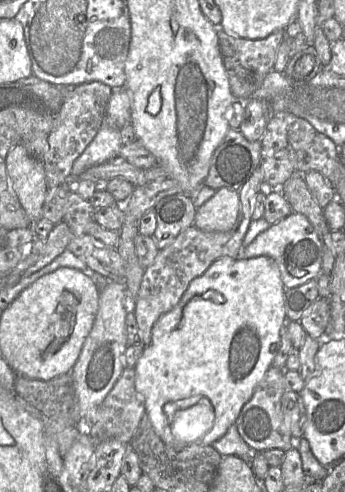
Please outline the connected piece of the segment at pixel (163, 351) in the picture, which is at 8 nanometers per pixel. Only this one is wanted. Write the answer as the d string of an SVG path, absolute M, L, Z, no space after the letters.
M224 256L215 260L202 275L194 278L190 282L186 292L181 297L179 303L170 311L163 314L156 321L152 328L151 343L145 346L142 355L137 360L134 367L135 387L142 396L142 402L145 406L145 412L148 415L157 436L166 445L174 448L177 451L180 451L183 447L188 445L186 443L179 442L172 434L171 427L164 413L163 407L167 402L200 395L206 397L210 401L214 409L215 419L212 429L207 432L204 437L191 444L212 445L212 443L214 443L216 440L223 437L228 431L229 427L235 424L235 421L242 407L250 400L256 387L264 378L265 373L272 366L273 359L277 354L280 346L280 330L287 320L289 319L286 316L285 311L285 286L282 282L280 270L276 262L270 257L258 256L250 259L239 259Z

